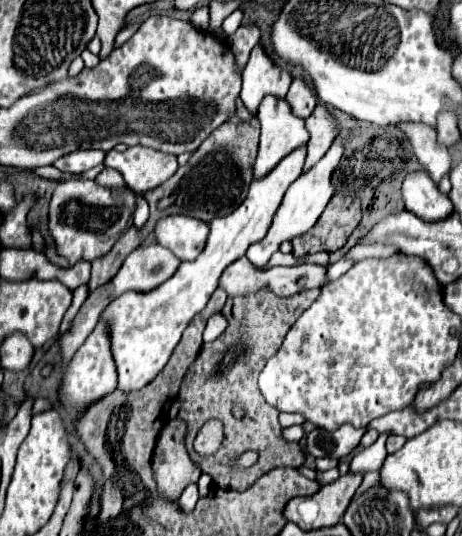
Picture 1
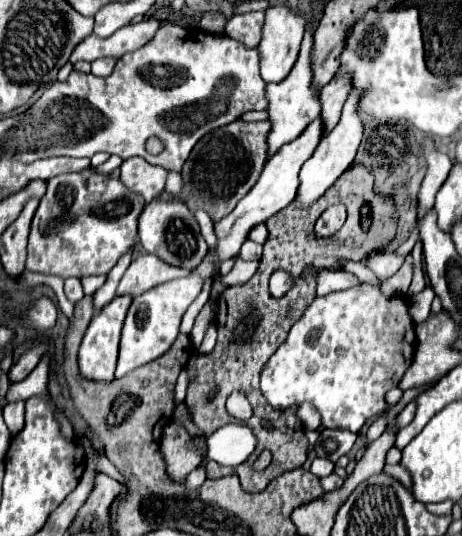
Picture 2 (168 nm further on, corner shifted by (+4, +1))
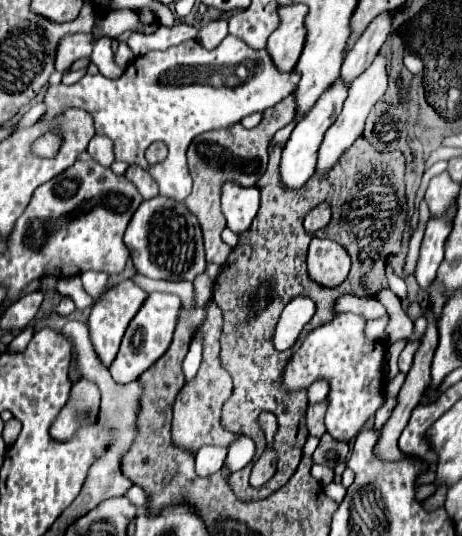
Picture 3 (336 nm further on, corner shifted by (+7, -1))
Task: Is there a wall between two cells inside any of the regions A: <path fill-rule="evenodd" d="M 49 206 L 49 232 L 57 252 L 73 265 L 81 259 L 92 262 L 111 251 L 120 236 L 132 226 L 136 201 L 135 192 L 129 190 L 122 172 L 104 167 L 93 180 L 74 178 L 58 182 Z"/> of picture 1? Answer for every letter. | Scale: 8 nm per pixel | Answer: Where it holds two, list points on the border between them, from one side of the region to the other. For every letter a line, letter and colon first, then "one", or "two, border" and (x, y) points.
A: two, border (92, 181), (99, 186), (109, 189), (128, 190)

